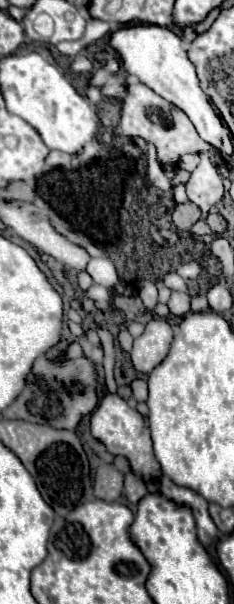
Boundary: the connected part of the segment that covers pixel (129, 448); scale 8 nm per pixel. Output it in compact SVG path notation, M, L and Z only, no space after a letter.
M106 395L100 405L96 407L96 411L92 413L90 419L90 431L96 439L100 439L108 451L112 455L124 455L130 461L130 467L134 473L138 473L144 479L154 479L160 475L160 467L158 461L154 459L152 453L152 441L150 441L150 431L146 427L144 417L136 411L130 409L128 403L120 397L120 395Z

